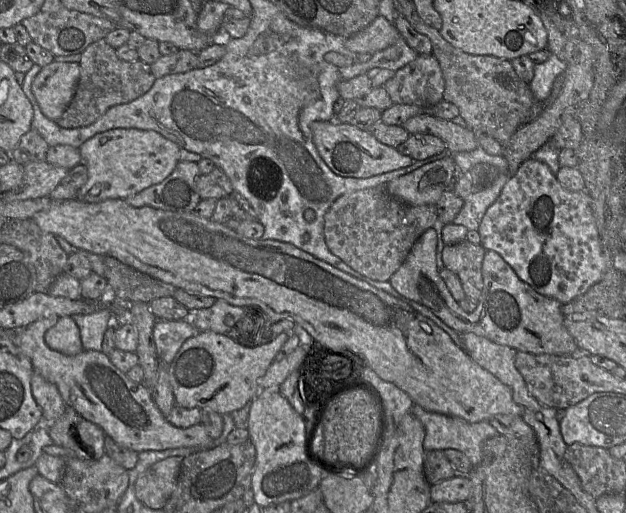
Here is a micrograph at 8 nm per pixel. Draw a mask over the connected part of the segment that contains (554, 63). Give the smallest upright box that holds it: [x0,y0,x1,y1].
[529,53,566,104]

